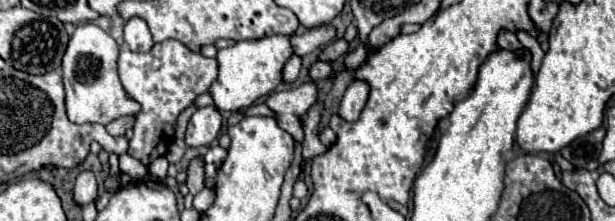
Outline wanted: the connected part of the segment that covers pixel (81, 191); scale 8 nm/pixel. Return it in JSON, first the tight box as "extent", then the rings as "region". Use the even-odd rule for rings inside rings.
{"extent":[74,171,96,205],"region":[[[82,171],[76,179],[74,187],[74,199],[78,205],[86,205],[92,199],[96,199],[96,179],[92,171]]]}

